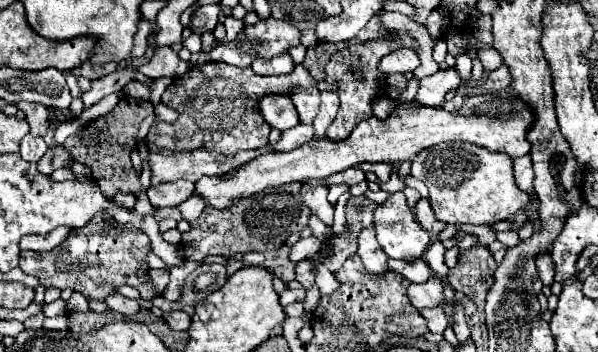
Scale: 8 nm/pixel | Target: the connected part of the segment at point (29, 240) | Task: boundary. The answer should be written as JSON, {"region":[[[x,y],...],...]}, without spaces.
{"region":[[[57,227],[45,235],[25,235],[21,239],[21,249],[31,249],[31,251],[49,251],[55,249],[57,245],[61,245],[61,241],[65,241],[65,237],[69,235],[71,229],[65,227]]]}

